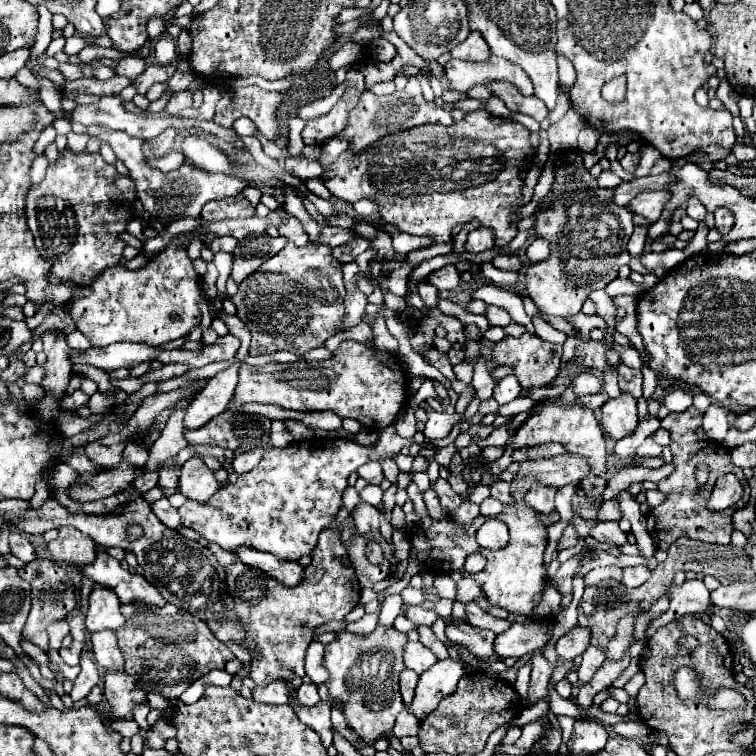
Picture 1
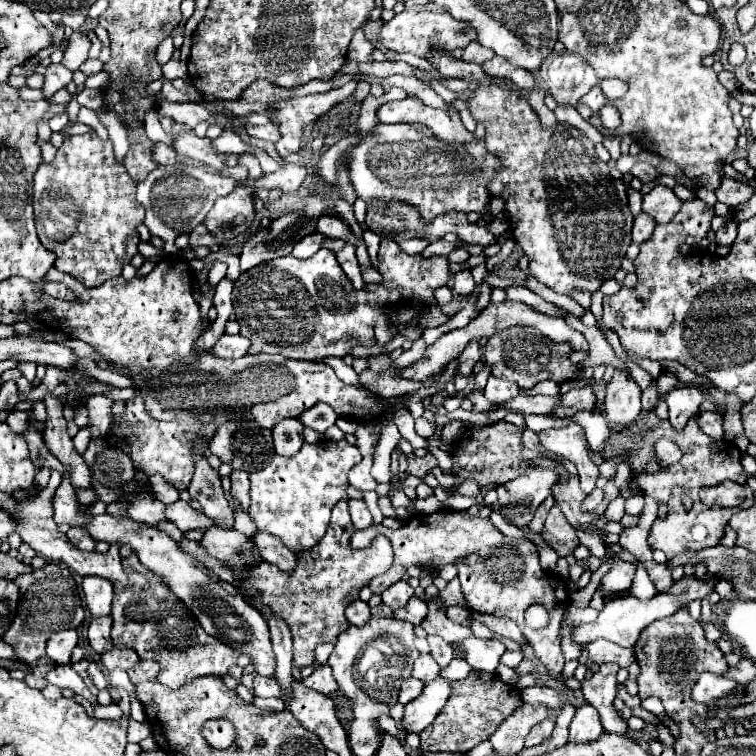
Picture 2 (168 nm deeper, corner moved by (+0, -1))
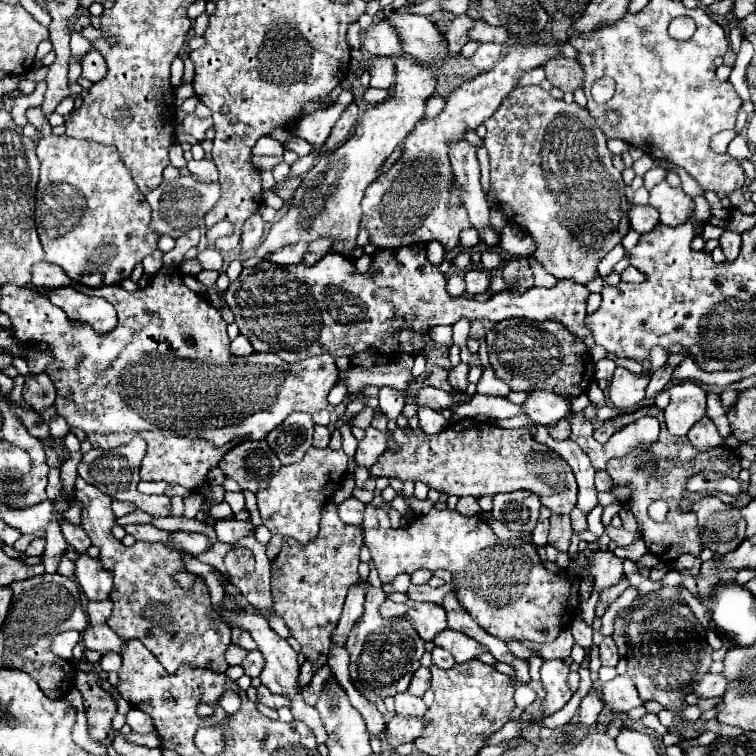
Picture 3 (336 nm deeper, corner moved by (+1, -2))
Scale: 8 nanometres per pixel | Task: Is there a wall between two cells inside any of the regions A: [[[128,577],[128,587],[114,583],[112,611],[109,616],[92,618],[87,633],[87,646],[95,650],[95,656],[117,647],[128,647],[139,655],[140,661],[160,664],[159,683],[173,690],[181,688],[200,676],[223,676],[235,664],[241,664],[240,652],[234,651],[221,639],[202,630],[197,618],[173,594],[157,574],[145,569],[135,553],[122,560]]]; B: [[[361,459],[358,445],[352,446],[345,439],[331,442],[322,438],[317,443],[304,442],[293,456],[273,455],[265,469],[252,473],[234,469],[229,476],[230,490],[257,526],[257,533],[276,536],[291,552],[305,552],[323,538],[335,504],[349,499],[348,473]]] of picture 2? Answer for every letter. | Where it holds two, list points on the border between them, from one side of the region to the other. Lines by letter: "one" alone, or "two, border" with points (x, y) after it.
A: two, border (110, 615), (111, 629), (109, 634), (114, 644)
B: two, border (248, 473), (249, 503), (246, 512)

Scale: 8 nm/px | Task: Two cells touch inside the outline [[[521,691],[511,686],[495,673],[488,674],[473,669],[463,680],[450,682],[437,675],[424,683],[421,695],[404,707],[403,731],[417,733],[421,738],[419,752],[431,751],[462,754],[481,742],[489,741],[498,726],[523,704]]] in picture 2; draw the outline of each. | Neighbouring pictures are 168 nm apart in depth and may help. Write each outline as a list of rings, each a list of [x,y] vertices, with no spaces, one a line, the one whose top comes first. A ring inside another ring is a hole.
[[[473,669],[463,680],[450,682],[452,692],[449,700],[437,714],[435,720],[419,733],[421,748],[419,752],[431,751],[452,754],[462,754],[472,750],[481,742],[489,741],[496,733],[498,726],[521,706],[521,691],[511,686],[495,673],[488,674]]]
[[[440,675],[433,678],[433,681],[424,683],[421,695],[404,706],[405,713],[401,724],[403,731],[419,734],[425,730],[441,712],[451,692],[450,681]]]

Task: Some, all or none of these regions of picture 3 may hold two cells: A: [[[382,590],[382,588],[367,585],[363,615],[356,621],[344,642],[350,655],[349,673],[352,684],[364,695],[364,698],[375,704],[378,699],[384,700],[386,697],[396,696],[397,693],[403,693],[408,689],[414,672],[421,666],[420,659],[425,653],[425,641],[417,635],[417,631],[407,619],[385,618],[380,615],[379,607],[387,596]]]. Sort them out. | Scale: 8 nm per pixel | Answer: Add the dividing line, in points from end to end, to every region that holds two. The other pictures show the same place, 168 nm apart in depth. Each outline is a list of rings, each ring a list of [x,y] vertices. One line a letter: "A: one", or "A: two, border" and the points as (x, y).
A: one

